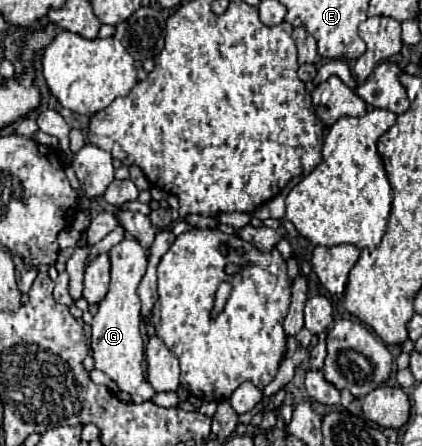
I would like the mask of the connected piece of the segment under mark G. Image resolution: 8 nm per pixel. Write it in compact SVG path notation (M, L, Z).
M125 235L125 239L109 251L110 282L107 297L99 303L99 311L93 319L91 331L91 353L95 359L95 369L109 375L117 387L131 395L133 403L149 401L155 391L145 381L143 375L143 341L139 333L141 325L141 303L137 295L137 285L147 267L147 251L139 245L135 237Z

